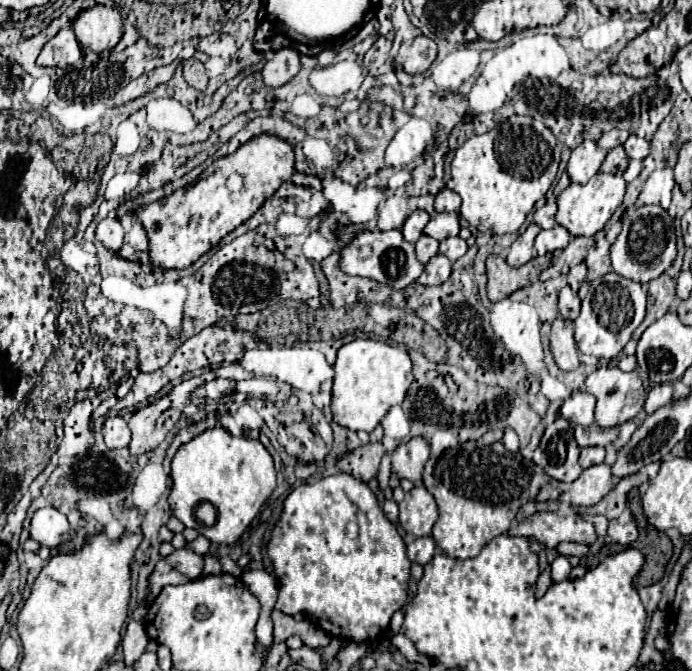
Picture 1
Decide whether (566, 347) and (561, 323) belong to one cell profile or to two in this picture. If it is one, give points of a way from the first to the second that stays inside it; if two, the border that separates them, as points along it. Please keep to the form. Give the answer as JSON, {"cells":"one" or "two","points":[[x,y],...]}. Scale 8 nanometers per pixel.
{"cells":"one","points":[[564,341]]}

